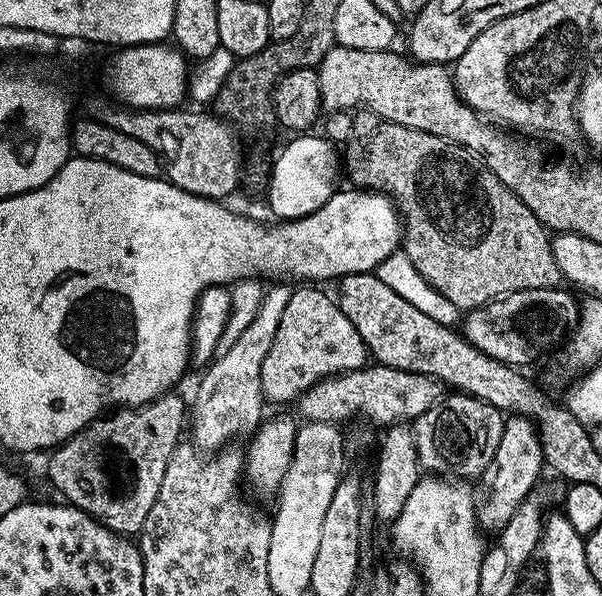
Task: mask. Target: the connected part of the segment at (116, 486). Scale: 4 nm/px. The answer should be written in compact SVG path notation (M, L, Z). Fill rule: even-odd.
M176 391L161 393L144 405L120 407L107 415L101 415L85 429L75 433L69 441L51 450L48 477L53 487L64 496L61 498L116 533L139 534L146 523L146 515L150 515L150 507L154 507L154 499L158 499L158 487L162 487L166 463L170 463L170 455L174 455L177 445L181 444L183 437L180 436L186 433L186 401L178 394Z

